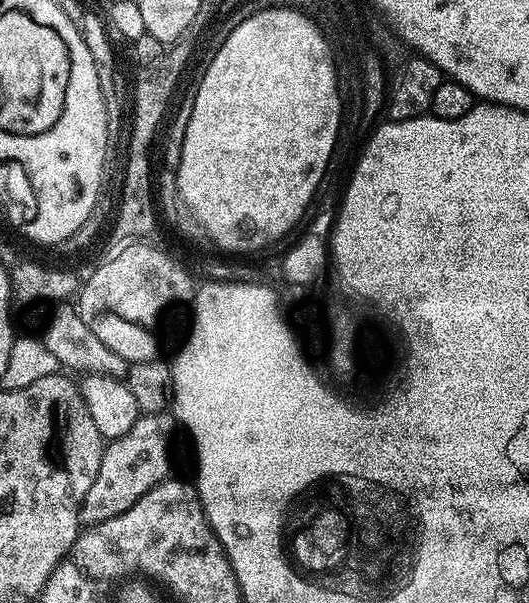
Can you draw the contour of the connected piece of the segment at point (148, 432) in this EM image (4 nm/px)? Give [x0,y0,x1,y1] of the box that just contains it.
[79,411,177,525]

